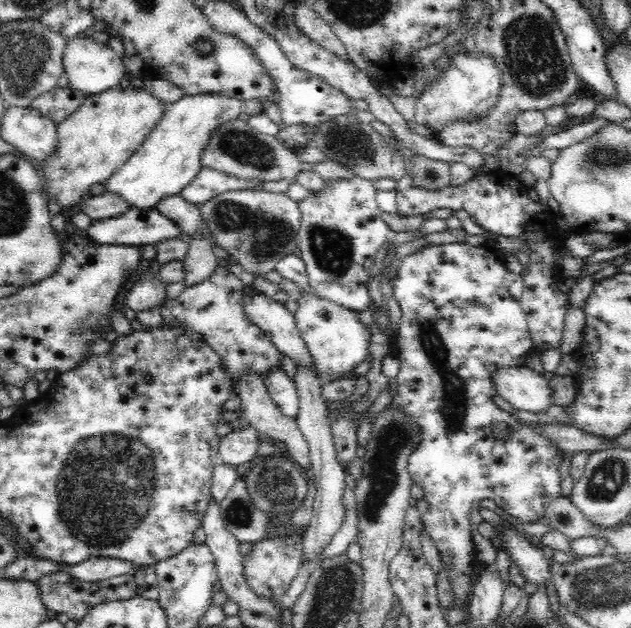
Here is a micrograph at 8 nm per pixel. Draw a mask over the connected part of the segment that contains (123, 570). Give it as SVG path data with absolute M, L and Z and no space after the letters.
M97 557L84 560L79 564L71 564L68 569L65 568L62 571L67 571L69 575L85 582L97 582L113 576L121 576L121 574L134 576L143 567L143 565L133 565L121 558Z

